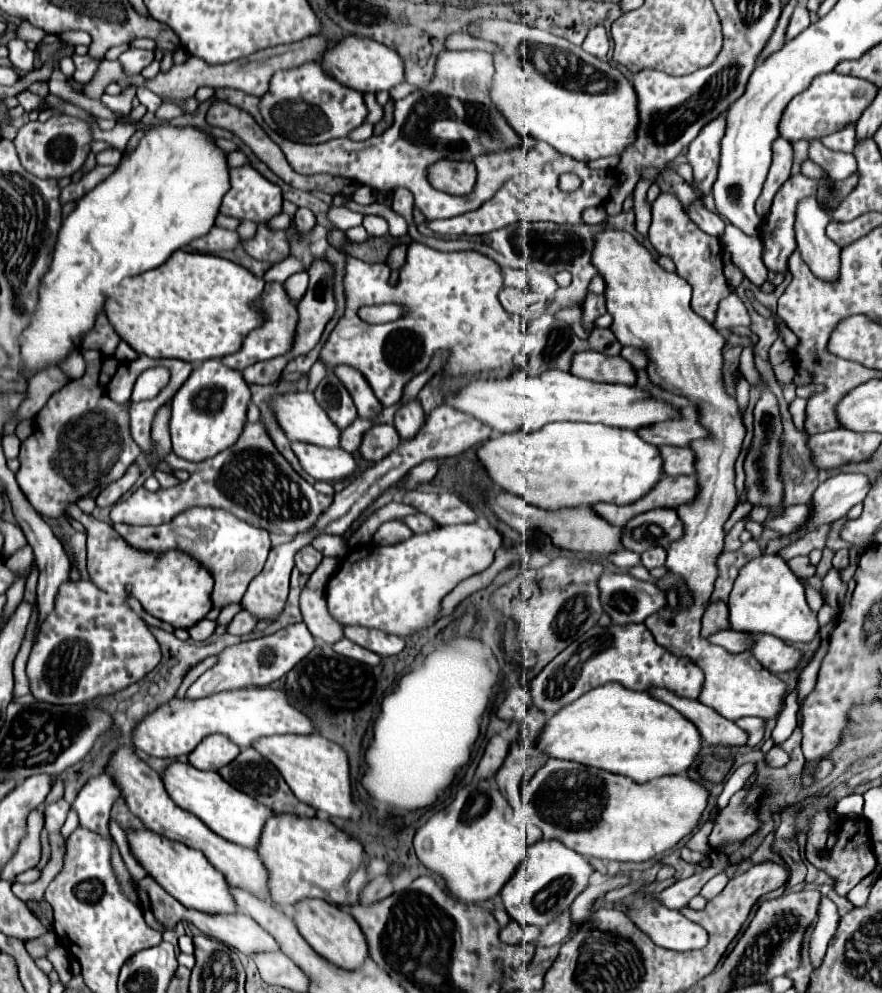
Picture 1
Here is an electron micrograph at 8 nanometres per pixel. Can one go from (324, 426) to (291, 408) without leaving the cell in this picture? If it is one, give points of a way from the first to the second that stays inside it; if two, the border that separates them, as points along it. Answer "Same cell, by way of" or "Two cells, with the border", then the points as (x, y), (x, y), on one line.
Same cell, by way of (307, 420)

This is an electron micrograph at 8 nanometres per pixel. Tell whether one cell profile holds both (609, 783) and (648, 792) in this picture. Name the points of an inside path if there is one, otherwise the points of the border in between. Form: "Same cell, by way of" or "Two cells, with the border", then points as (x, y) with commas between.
Same cell, by way of (632, 795)

